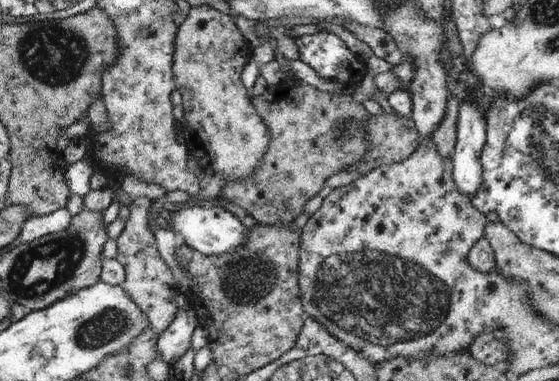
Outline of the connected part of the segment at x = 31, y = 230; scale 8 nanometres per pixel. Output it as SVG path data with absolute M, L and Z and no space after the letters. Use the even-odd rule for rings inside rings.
M65 208L39 217L28 217L20 228L20 244L28 244L40 236L64 230L68 226L70 218L71 216Z

